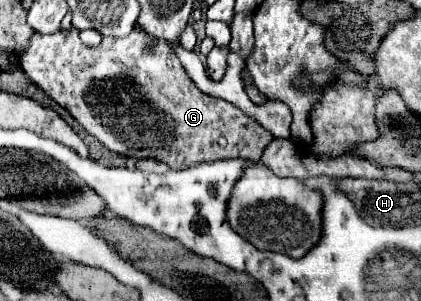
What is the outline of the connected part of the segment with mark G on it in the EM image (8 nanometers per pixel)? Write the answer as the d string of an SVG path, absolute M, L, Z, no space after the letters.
M72 27L72 31L58 31L58 33L52 33L52 35L40 35L36 33L32 37L32 43L30 47L20 55L20 67L22 71L26 73L26 77L30 81L34 81L50 99L54 99L60 107L68 109L72 113L72 117L90 133L94 135L106 149L114 151L114 153L120 153L124 157L134 157L134 159L142 159L142 157L152 157L152 159L158 159L162 163L166 163L170 169L186 169L186 167L194 167L198 163L204 163L204 161L216 161L216 159L226 159L226 157L242 157L242 159L252 159L252 161L258 161L264 147L272 141L272 133L266 131L256 119L248 117L246 113L242 113L238 107L234 107L232 103L224 101L224 99L218 99L218 97L210 97L206 93L202 93L186 75L184 67L180 65L178 57L174 55L174 51L168 47L168 43L144 33L142 29L134 27L130 35L126 37L104 37L102 43L98 47L86 47L80 37L78 37L78 31Z

